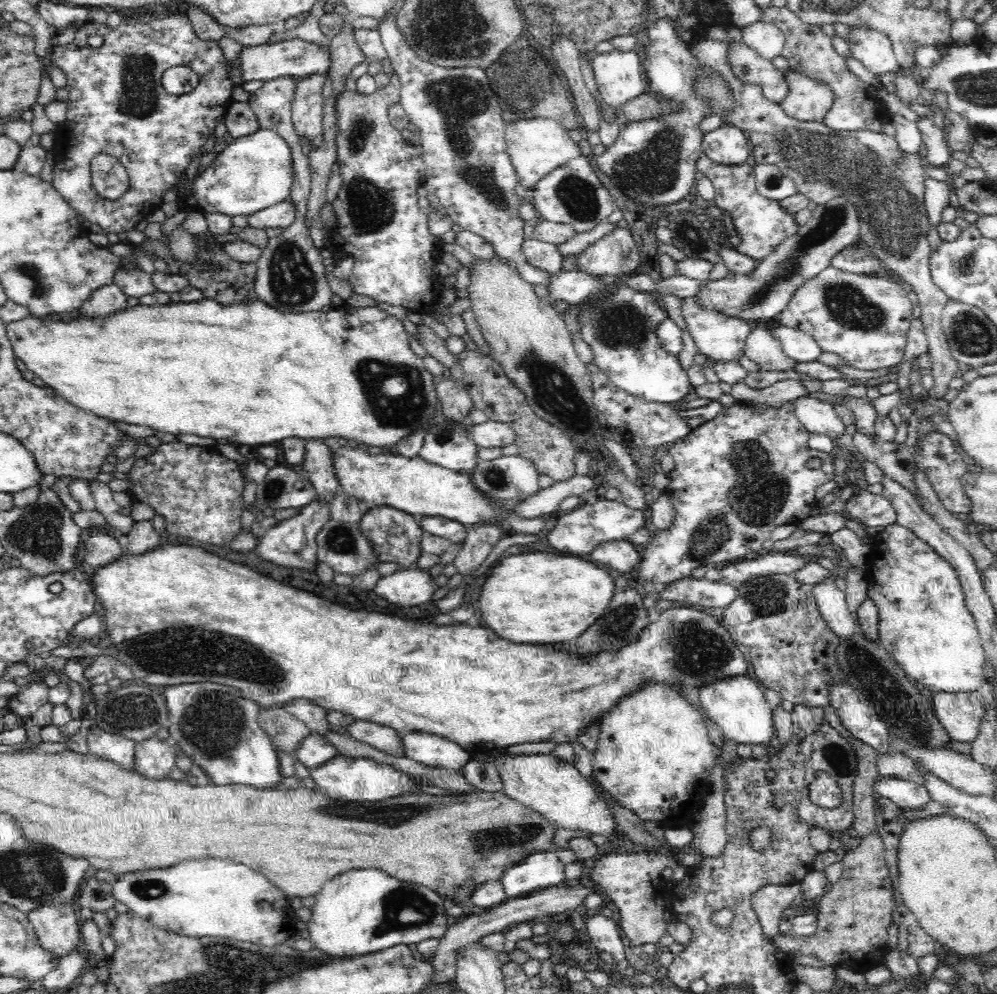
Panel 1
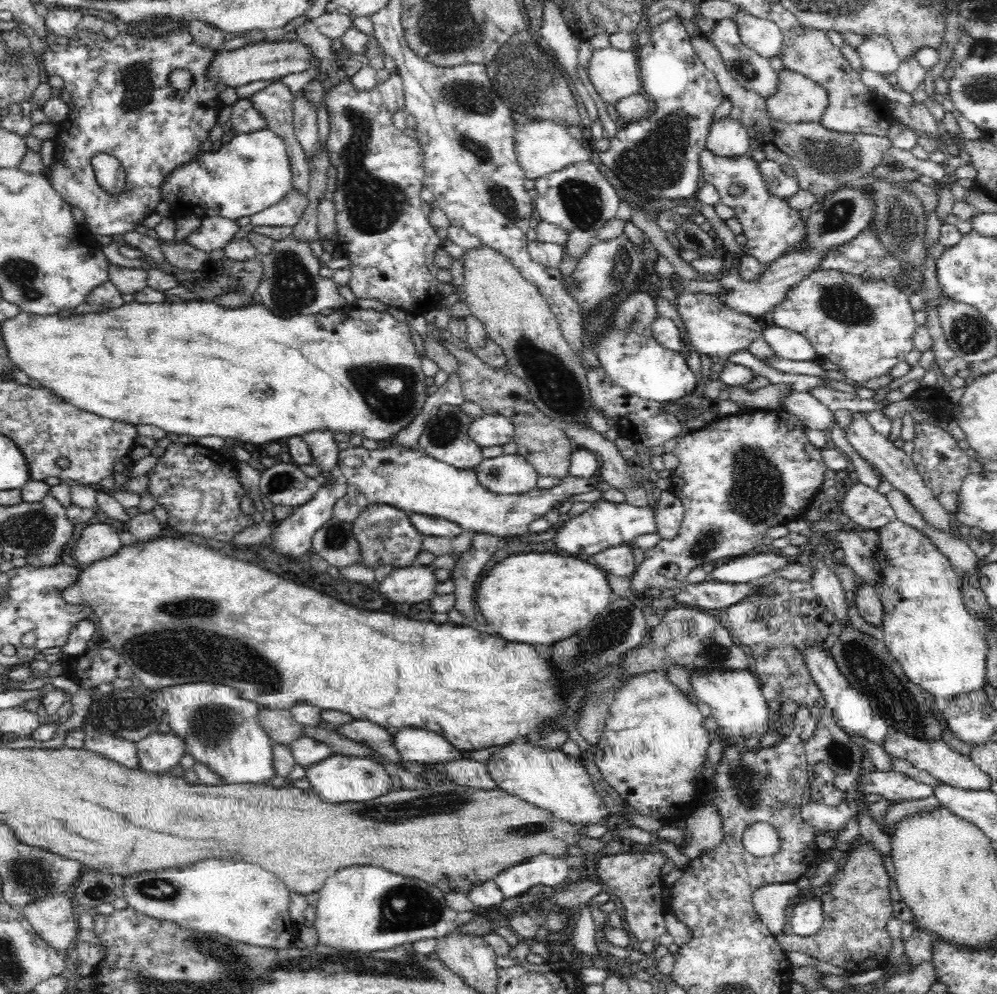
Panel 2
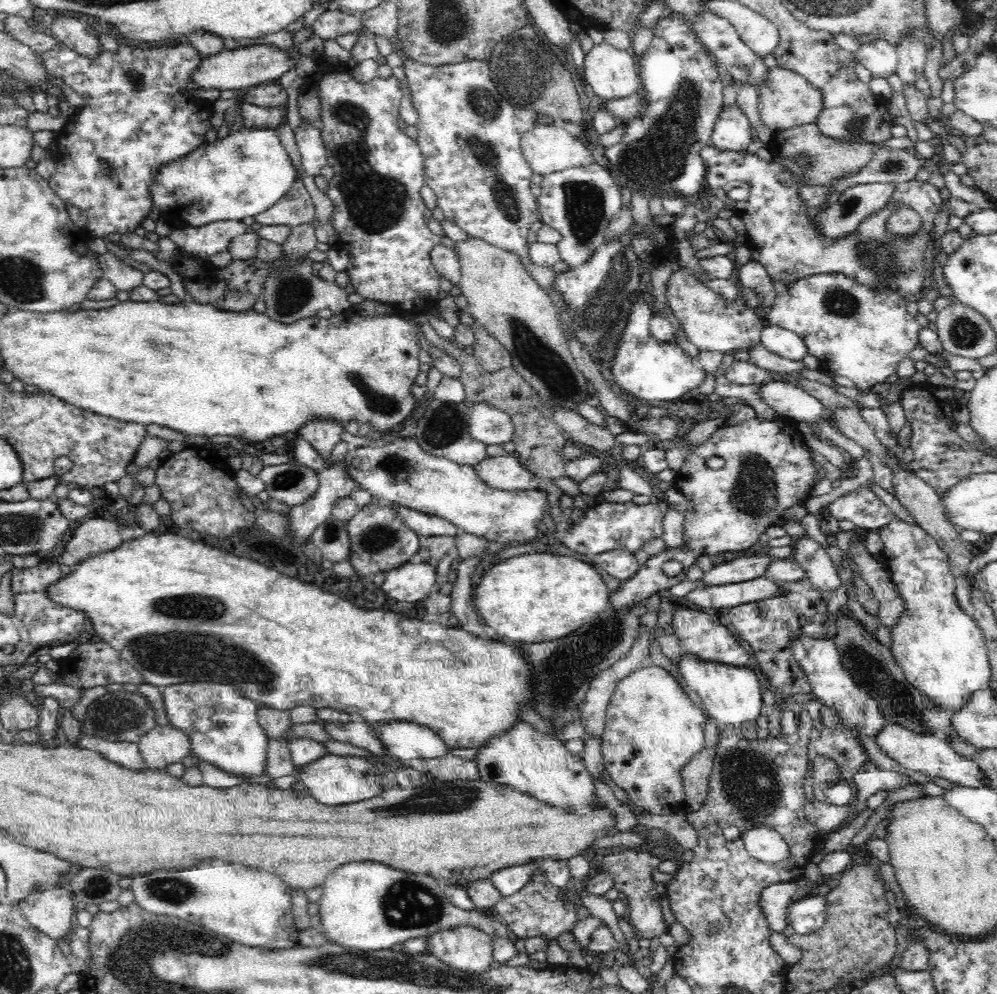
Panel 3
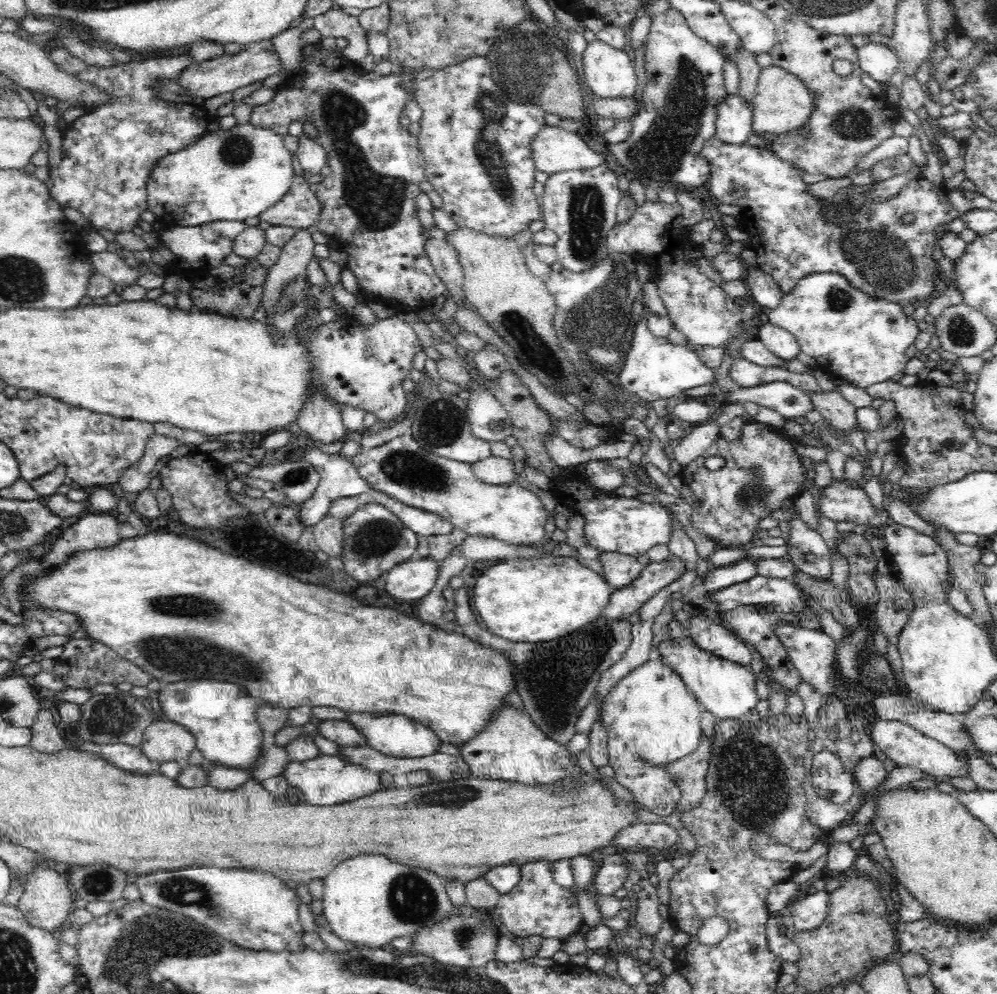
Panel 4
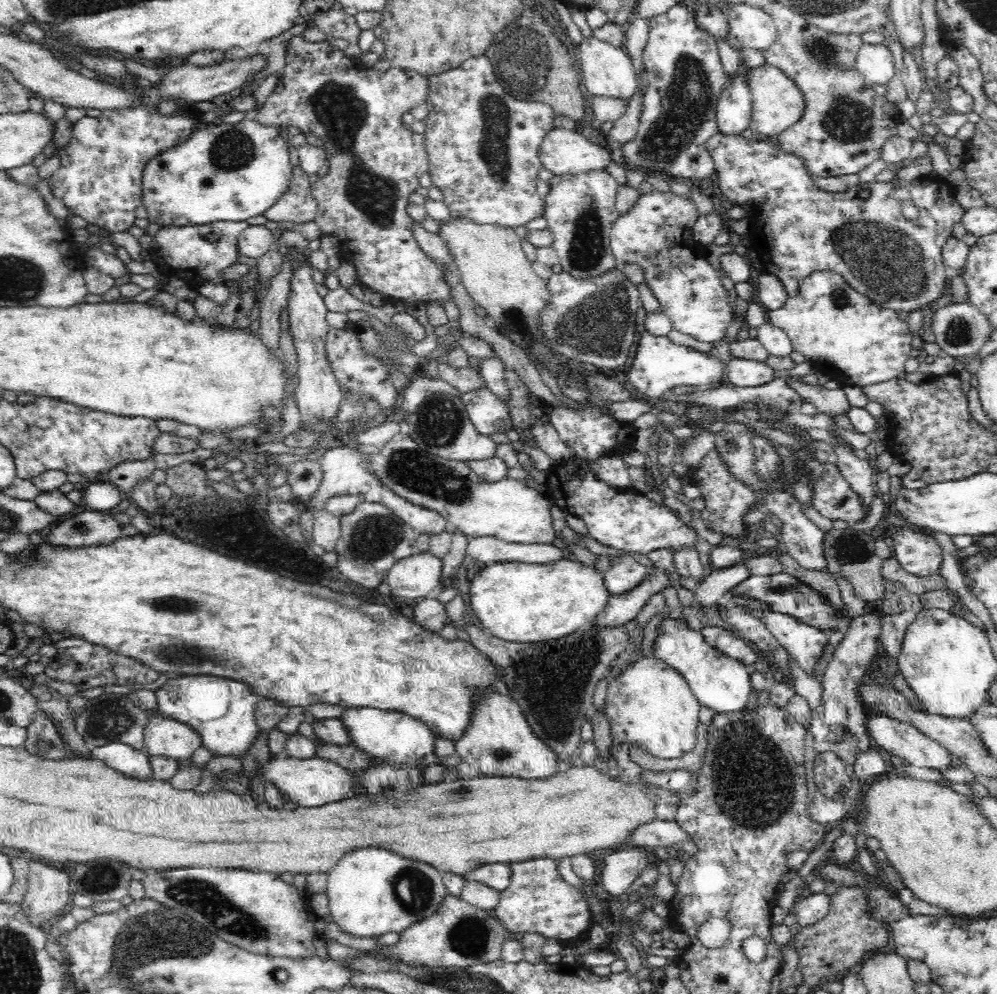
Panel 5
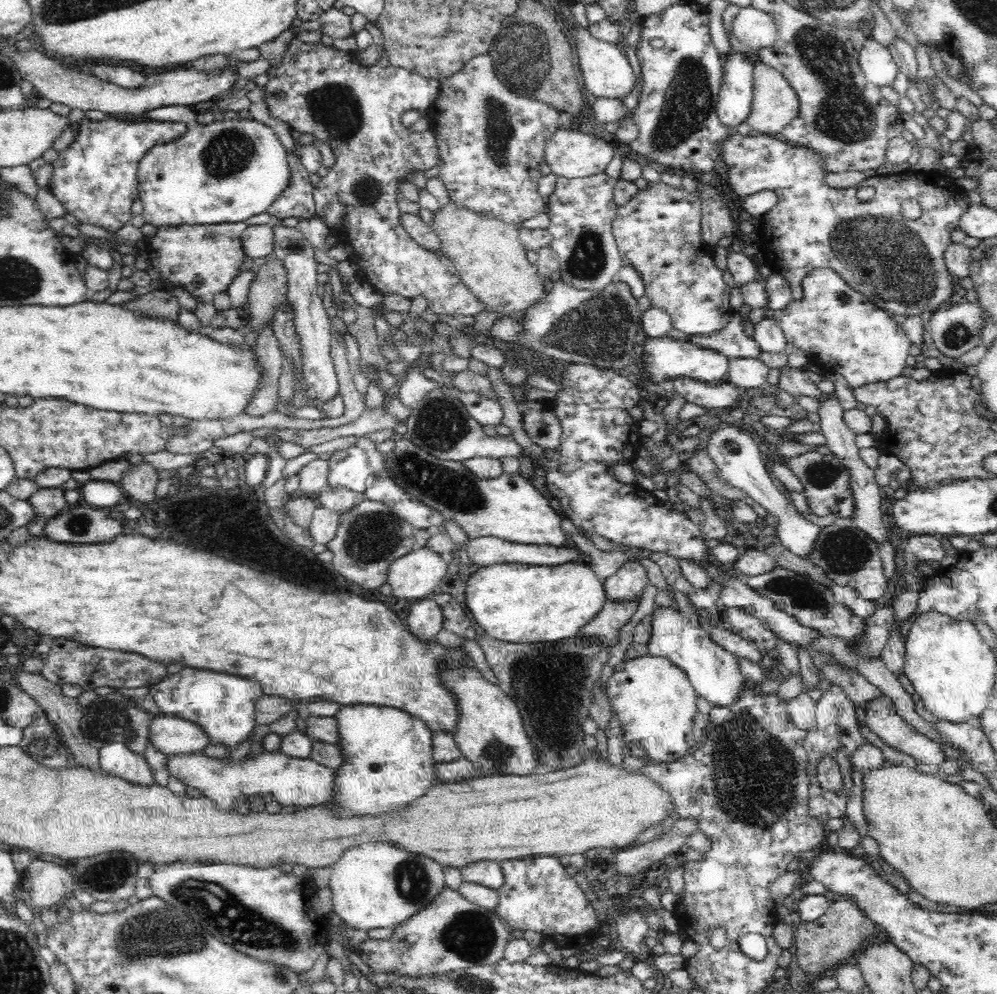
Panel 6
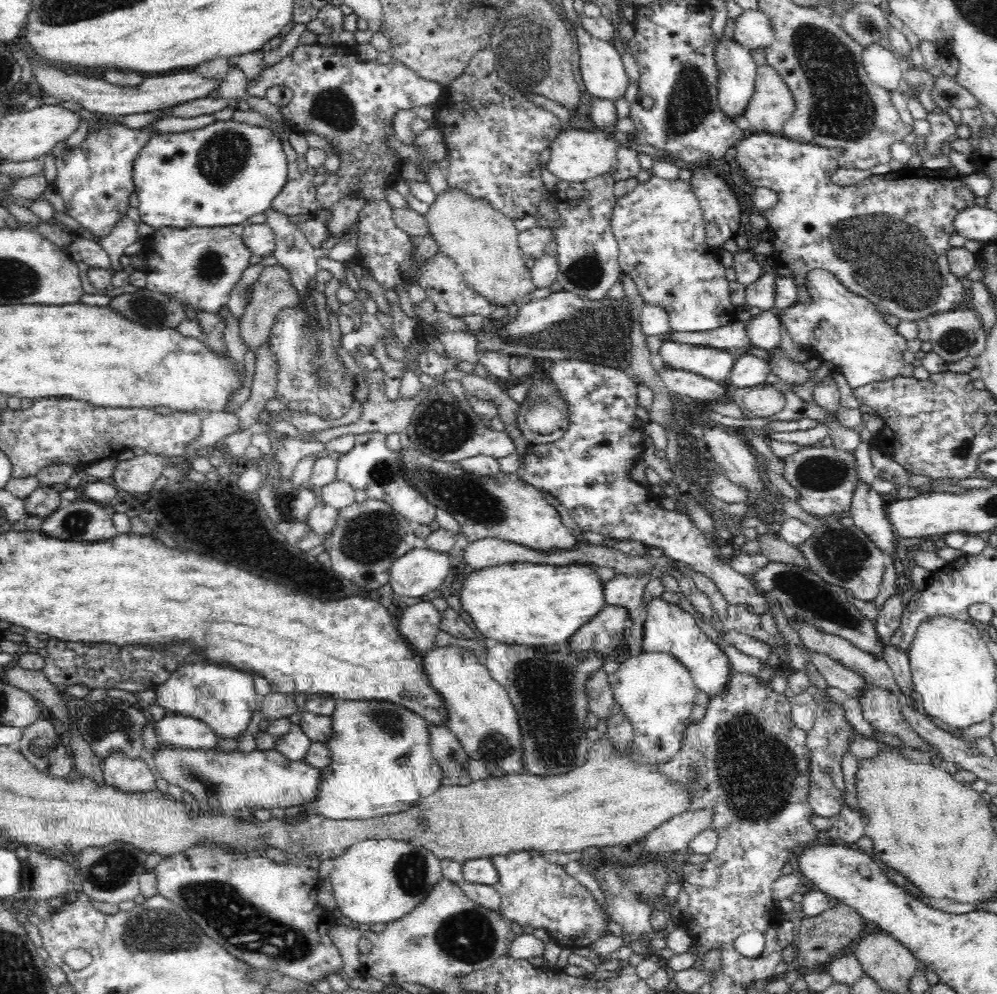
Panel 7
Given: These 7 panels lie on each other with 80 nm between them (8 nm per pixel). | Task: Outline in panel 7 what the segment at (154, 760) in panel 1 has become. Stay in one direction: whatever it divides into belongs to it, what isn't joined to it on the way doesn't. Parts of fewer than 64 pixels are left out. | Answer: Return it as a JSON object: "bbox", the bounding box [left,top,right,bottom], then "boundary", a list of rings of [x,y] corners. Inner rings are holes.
{"bbox":[155,714,219,748],"boundary":[[[166,714],[156,721],[155,732],[159,742],[169,748],[215,748],[219,740],[202,721],[178,714]]]}

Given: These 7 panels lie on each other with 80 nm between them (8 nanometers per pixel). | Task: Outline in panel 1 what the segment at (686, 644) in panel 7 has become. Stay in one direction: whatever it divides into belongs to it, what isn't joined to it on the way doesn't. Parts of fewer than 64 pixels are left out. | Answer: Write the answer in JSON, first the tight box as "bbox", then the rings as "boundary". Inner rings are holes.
{"bbox":[699,675,775,744],"boundary":[[[748,675],[734,677],[732,680],[722,680],[710,686],[701,688],[699,694],[701,710],[705,716],[720,726],[723,738],[734,740],[738,744],[766,744],[775,734],[772,722],[772,708],[766,702],[764,689],[758,680]]]}

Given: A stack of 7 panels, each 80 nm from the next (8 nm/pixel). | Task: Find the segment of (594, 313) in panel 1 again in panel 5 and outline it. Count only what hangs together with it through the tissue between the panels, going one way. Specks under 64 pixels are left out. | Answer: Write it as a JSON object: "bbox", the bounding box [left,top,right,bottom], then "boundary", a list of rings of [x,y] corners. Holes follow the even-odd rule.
{"bbox":[628,332,727,403],"boundary":[[[642,332],[638,342],[638,354],[634,358],[634,366],[628,372],[630,388],[650,396],[650,403],[654,398],[662,396],[664,390],[676,386],[718,386],[725,382],[727,366],[713,352],[704,354],[688,346],[677,346],[667,336],[653,336],[650,332]]]}

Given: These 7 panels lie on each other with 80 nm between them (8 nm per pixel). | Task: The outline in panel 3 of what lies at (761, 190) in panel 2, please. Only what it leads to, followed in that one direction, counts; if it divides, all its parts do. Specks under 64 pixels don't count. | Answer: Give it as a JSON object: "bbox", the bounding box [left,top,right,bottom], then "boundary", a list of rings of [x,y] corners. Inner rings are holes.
{"bbox":[701,143,942,299],"boundary":[[[710,143],[701,150],[701,157],[703,164],[706,165],[705,184],[708,185],[709,190],[716,198],[723,200],[730,209],[734,210],[735,216],[740,216],[745,222],[747,229],[743,242],[750,249],[751,258],[760,263],[772,280],[780,283],[780,288],[784,285],[783,289],[786,289],[796,280],[805,278],[807,275],[831,273],[848,275],[849,278],[856,279],[858,283],[865,284],[866,287],[870,288],[893,288],[894,291],[901,292],[908,299],[910,296],[919,295],[926,288],[926,282],[929,278],[925,258],[926,242],[930,240],[930,232],[934,228],[936,214],[942,210],[940,188],[935,185],[928,181],[916,179],[898,183],[892,198],[889,200],[892,201],[892,204],[889,204],[888,201],[886,207],[868,215],[858,228],[844,236],[832,239],[818,231],[814,225],[814,219],[808,215],[808,205],[804,205],[804,201],[798,195],[800,182],[794,180],[792,173],[782,164],[760,158],[749,152],[748,149],[741,150],[741,152],[722,152],[722,149],[716,149]],[[740,186],[748,189],[746,200],[730,199],[728,191],[732,188],[740,188]],[[896,203],[906,203],[921,215],[921,230],[912,240],[903,240],[903,238],[902,240],[891,240],[891,236],[886,234],[886,229],[883,228],[889,212]]]}

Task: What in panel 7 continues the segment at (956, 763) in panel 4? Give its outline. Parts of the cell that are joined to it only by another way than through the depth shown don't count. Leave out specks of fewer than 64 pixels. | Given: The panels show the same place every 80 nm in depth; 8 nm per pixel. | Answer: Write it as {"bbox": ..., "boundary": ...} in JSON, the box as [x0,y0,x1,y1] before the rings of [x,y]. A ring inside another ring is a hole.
{"bbox":[858,683,928,750],"boundary":[[[866,683],[863,691],[859,692],[858,702],[863,712],[863,717],[880,732],[894,734],[906,742],[906,746],[914,750],[928,748],[926,739],[916,734],[906,717],[900,710],[898,695],[890,693],[874,684]]]}

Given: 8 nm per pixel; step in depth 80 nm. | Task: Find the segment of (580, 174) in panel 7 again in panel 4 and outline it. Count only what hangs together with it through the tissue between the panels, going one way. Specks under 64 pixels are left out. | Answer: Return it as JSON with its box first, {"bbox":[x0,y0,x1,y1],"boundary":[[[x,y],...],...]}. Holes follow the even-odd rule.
{"bbox":[530,125,604,174],"boundary":[[[564,125],[538,130],[530,140],[531,160],[536,170],[546,174],[558,171],[586,170],[604,163],[604,155],[592,150],[584,139]]]}

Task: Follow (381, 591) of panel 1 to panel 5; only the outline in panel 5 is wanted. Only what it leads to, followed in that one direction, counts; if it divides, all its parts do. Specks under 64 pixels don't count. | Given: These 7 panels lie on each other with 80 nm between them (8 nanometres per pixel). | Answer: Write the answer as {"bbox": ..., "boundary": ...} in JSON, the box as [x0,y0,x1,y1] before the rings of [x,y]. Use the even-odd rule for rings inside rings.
{"bbox":[382,554,442,598],"boundary":[[[413,554],[396,561],[382,581],[390,585],[394,596],[426,598],[436,593],[442,566],[442,559],[434,554]]]}

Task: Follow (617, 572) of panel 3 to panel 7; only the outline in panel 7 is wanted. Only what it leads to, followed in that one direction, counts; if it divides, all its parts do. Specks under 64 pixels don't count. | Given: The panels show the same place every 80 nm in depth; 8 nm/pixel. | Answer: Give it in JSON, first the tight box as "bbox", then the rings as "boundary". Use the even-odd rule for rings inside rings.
{"bbox":[604,574,650,623],"boundary":[[[616,574],[604,584],[605,604],[625,608],[629,614],[629,623],[631,623],[644,610],[642,596],[650,579],[650,574],[640,574],[640,576]]]}

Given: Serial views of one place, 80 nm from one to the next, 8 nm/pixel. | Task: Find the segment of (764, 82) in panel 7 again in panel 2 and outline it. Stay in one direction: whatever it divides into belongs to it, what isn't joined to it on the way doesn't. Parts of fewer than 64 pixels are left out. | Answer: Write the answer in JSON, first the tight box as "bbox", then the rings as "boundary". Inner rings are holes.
{"bbox":[765,70,829,122],"boundary":[[[792,70],[778,72],[776,92],[765,98],[765,106],[770,118],[782,122],[819,122],[829,103],[825,88]]]}

